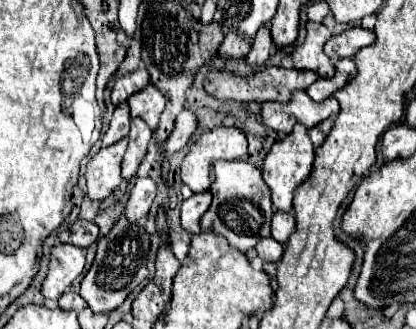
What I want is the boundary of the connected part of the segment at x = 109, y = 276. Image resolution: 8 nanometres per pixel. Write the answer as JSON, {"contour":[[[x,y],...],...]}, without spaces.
{"contour":[[[122,215],[118,221],[114,221],[110,233],[98,239],[96,259],[88,269],[86,277],[82,279],[82,287],[80,287],[80,295],[86,301],[78,293],[66,291],[58,299],[60,307],[78,311],[84,309],[88,303],[88,307],[94,313],[110,313],[148,277],[148,267],[146,267],[148,251],[150,251],[150,235],[146,233],[146,229],[140,227],[138,223],[126,223],[126,217]]]}

